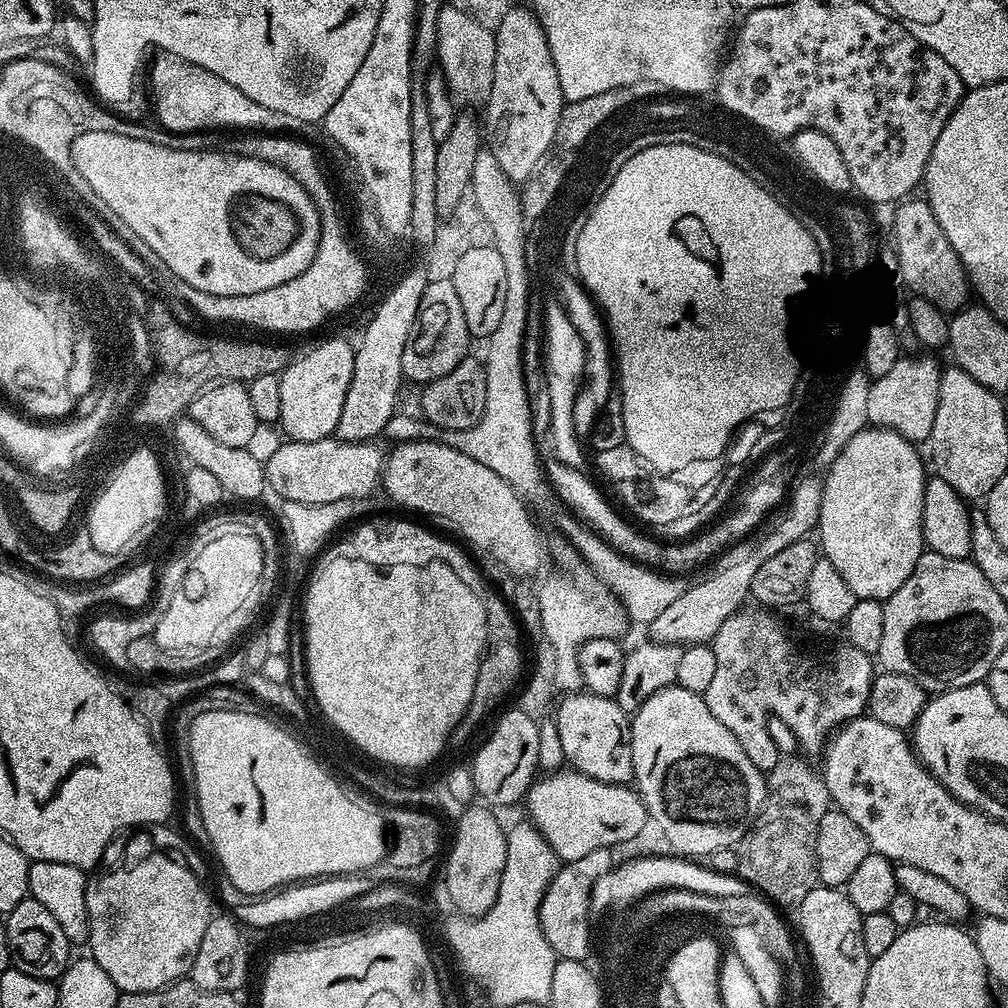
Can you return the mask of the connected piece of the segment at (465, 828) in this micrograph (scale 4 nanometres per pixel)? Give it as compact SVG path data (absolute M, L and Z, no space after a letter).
M469 807L456 824L456 841L448 856L445 876L451 880L450 895L458 898L459 911L476 918L491 908L500 889L500 875L508 857L508 842L505 829L487 812L489 809Z

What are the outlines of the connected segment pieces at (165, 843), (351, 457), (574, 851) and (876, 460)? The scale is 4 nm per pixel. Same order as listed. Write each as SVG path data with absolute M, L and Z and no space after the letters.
M163 823L145 827L137 836L124 841L113 839L105 848L96 877L86 888L88 897L88 939L92 944L91 959L106 970L121 993L163 990L179 976L187 977L196 961L196 951L204 937L209 920L213 919L212 900L204 884L187 864L188 852L180 845L180 836Z
M331 436L314 442L283 441L273 457L264 464L265 485L270 492L280 496L281 501L294 501L306 505L326 505L334 501L355 500L362 502L378 488L382 478L386 450L375 439L350 442L340 436Z
M575 770L567 771L545 780L537 779L526 797L531 823L561 861L577 860L599 848L611 849L612 844L624 844L643 830L646 809L631 787L620 782L594 780Z
M865 426L844 444L844 448L827 465L826 474L828 474L828 477L823 477L822 480L824 490L822 492L822 510L820 511L818 525L818 537L820 536L818 548L822 553L823 559L829 560L834 566L834 570L838 570L838 574L842 574L842 578L846 581L846 586L850 586L850 590L854 590L854 594L859 599L879 600L881 602L888 600L894 594L894 590L898 590L898 586L902 586L902 582L906 582L906 578L910 578L918 558L926 551L924 531L920 525L922 522L922 506L924 505L924 485L926 483L924 464L926 468L926 460L925 457L924 460L920 457L920 452L916 448L919 447L913 441L907 440L902 434L898 434L894 430Z

